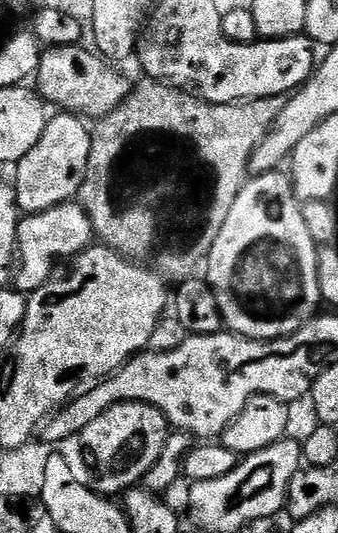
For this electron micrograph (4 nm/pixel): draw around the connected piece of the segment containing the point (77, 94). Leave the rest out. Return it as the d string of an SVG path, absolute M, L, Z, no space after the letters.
M81 44L47 48L39 61L36 74L37 92L43 101L59 110L83 118L101 119L107 117L130 93L131 82L126 82L122 73L117 73L115 66L97 52L82 49Z

